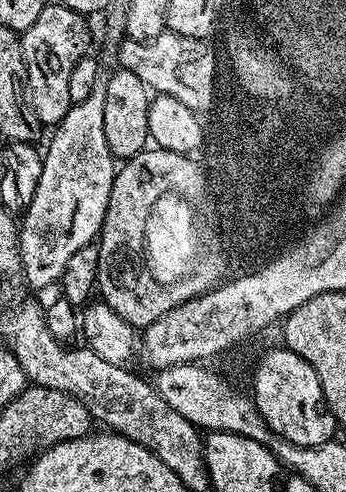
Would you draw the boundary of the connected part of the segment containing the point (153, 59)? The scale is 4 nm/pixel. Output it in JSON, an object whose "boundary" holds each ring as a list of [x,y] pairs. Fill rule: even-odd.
{"boundary":[[[165,30],[160,37],[138,43],[123,38],[117,44],[118,59],[125,70],[136,73],[151,92],[171,95],[176,101],[184,101],[188,109],[205,113],[214,103],[214,78],[220,75],[220,64],[215,52],[210,52],[209,42],[184,37],[175,31]]]}

